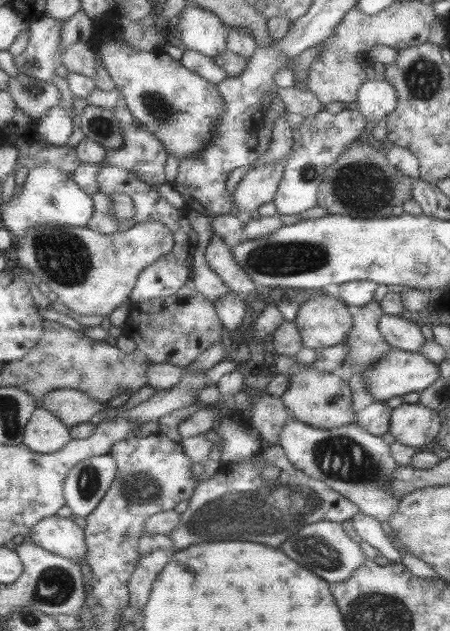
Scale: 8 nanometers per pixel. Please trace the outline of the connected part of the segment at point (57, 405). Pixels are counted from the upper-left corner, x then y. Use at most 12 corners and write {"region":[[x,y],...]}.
{"region":[[48,392],[39,407],[67,427],[102,408],[87,394]]}

